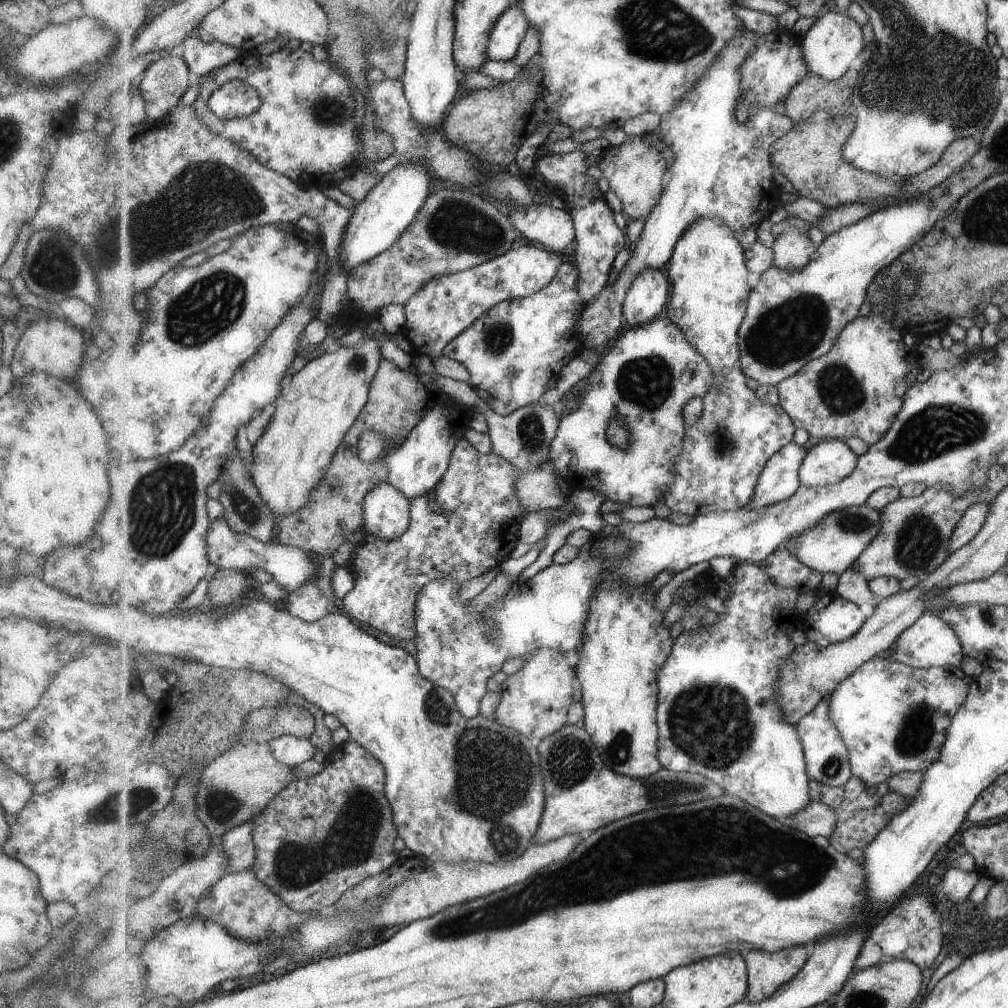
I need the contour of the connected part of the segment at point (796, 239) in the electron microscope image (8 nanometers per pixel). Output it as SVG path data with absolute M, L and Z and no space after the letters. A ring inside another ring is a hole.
M788 228L777 236L773 244L774 266L783 270L801 270L817 256L817 246L811 242L808 234L797 228Z

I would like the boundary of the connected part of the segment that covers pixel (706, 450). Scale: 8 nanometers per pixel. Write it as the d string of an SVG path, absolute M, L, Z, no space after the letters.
M701 218L697 220L689 230L687 234L681 238L681 241L675 246L673 257L667 265L669 270L669 281L672 284L672 298L670 299L669 305L667 306L667 317L671 318L677 326L683 328L683 332L687 334L687 340L705 356L705 360L709 362L711 370L713 370L713 384L709 388L709 392L705 394L703 398L703 410L701 416L693 423L690 427L685 430L685 438L683 438L683 454L677 458L677 464L675 464L675 484L669 488L669 494L666 495L664 501L666 506L678 513L687 514L687 516L707 515L711 512L721 511L737 511L741 508L746 508L753 502L753 498L757 494L757 484L759 484L760 475L764 473L765 466L768 465L771 458L787 444L793 442L793 434L795 434L796 424L789 417L789 414L785 410L778 407L771 407L767 404L763 404L759 400L756 392L753 392L747 384L747 375L743 371L741 366L741 352L739 343L739 332L741 330L741 324L745 320L745 316L748 310L748 299L752 289L749 288L749 268L746 260L744 246L740 242L740 238L737 238L738 234L733 232L731 226L723 224L719 218Z

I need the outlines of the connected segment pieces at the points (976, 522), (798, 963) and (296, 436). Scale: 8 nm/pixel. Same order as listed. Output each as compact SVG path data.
M979 502L979 504L973 504L964 518L957 524L955 532L953 532L953 538L947 546L947 554L957 552L957 550L963 548L973 541L973 538L977 537L977 534L981 532L981 528L985 526L987 521L987 514L989 514L989 504L987 502Z
M805 944L779 952L753 950L745 954L748 966L748 1002L761 1003L771 998L801 973L813 952L815 945Z
M366 334L365 340L357 346L339 347L319 358L309 361L292 376L292 382L281 390L281 396L274 402L275 413L262 437L255 443L253 460L253 481L261 498L269 504L276 522L279 518L293 514L309 504L311 492L327 476L333 456L345 441L345 436L356 425L357 418L368 405L370 388L383 360L381 346Z

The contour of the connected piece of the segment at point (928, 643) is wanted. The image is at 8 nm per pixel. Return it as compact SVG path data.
M926 612L896 641L896 647L889 656L892 660L914 668L947 667L958 669L965 658L961 638L945 618Z

